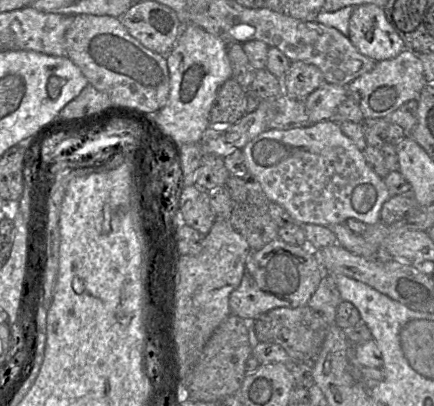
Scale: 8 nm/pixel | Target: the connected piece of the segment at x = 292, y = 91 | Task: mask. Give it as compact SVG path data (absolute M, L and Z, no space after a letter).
M294 61L290 63L290 67L282 79L283 94L297 100L305 100L324 82L324 76L317 66Z

